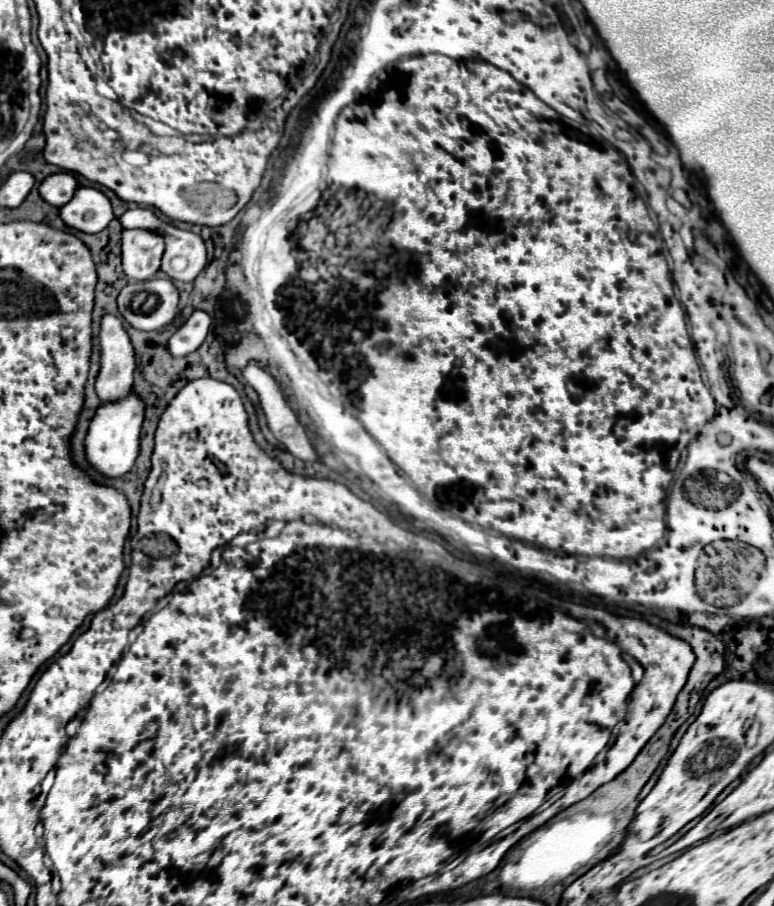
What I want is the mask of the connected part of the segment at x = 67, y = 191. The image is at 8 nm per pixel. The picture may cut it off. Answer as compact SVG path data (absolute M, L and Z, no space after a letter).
M54 173L50 175L48 179L42 181L40 185L40 195L44 201L48 201L50 205L54 207L62 207L66 205L72 197L74 197L74 191L78 189L78 179L72 175L72 173Z

